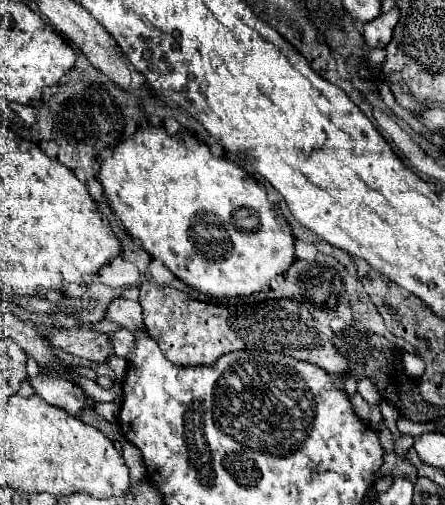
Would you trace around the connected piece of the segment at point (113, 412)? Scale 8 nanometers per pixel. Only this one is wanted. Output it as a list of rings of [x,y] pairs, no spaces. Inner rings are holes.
[[[95,402],[95,410],[105,416],[107,420],[113,420],[117,422],[117,416],[119,416],[119,406],[113,404],[113,402]]]

